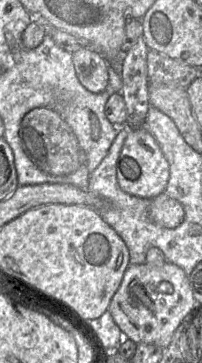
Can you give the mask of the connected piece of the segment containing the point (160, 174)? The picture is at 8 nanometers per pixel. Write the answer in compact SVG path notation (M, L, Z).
M132 129L121 149L117 162L117 181L125 193L153 199L162 194L168 184L170 169L155 138L145 129Z

